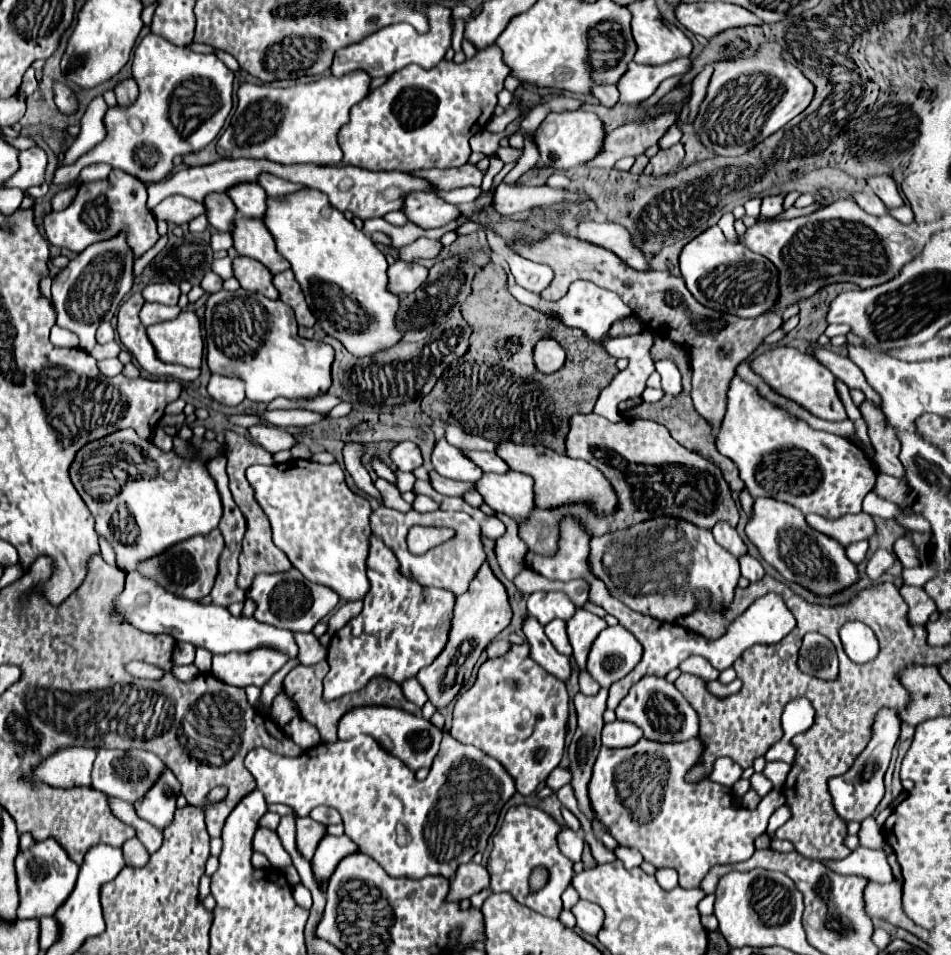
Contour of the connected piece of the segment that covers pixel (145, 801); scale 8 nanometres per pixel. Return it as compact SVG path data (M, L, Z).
M167 769L161 775L161 779L147 791L147 795L141 801L135 801L135 811L151 825L165 829L165 825L173 823L177 795L179 795L179 781Z

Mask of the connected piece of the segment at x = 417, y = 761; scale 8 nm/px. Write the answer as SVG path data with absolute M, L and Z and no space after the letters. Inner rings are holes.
M357 707L345 713L345 717L341 717L339 721L339 739L345 741L359 733L371 735L377 741L387 735L393 741L391 753L399 757L411 771L417 771L421 767L429 769L441 743L441 731L435 725L431 725L431 721L417 717L413 713L405 713L403 709L395 709L395 707Z

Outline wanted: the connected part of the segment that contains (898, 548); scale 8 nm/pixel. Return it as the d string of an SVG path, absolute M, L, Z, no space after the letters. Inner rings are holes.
M899 537L895 541L893 549L895 549L895 555L899 557L899 561L903 563L903 567L915 567L915 565L919 565L919 553L917 553L919 549L915 549L909 539Z

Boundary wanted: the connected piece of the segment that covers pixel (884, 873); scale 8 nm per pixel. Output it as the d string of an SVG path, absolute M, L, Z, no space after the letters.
M865 847L855 849L845 859L825 861L823 865L837 875L859 875L875 883L891 883L894 879L885 851L871 851Z

